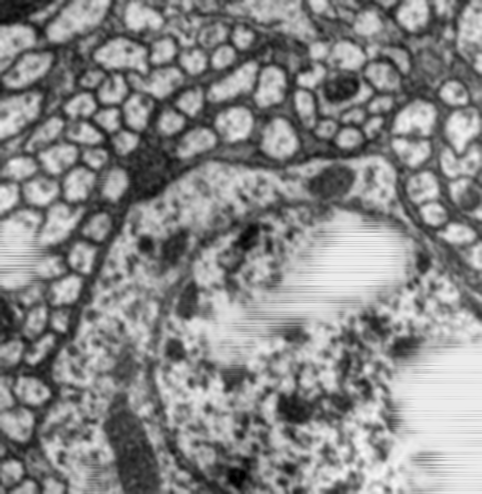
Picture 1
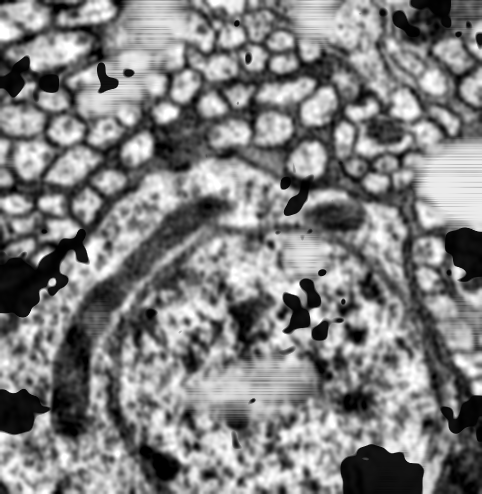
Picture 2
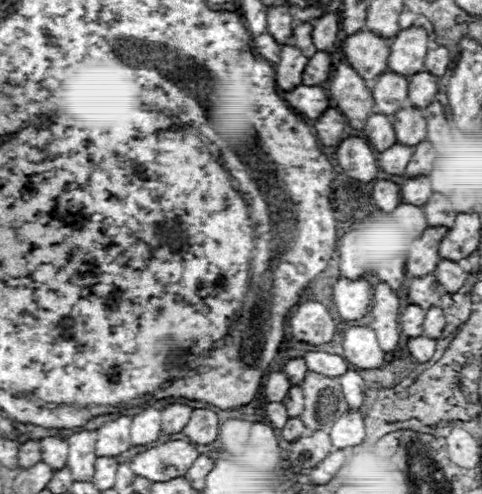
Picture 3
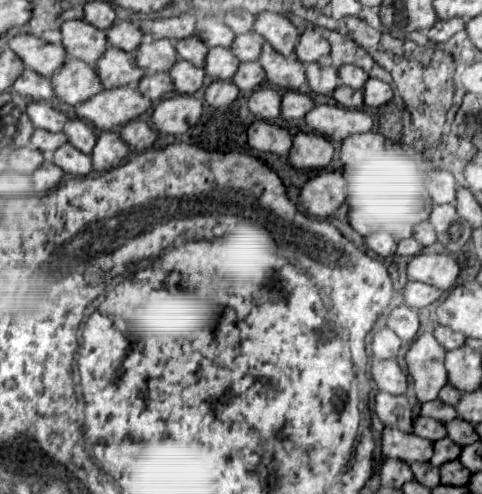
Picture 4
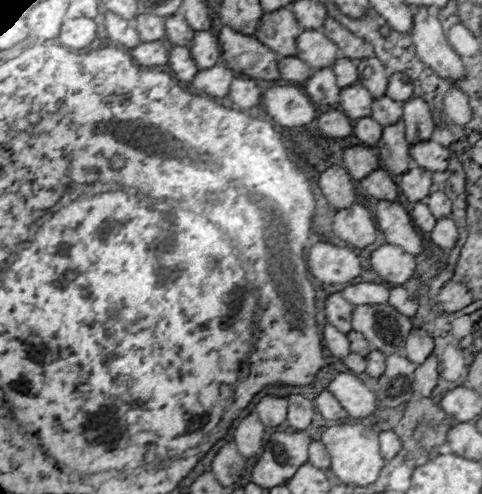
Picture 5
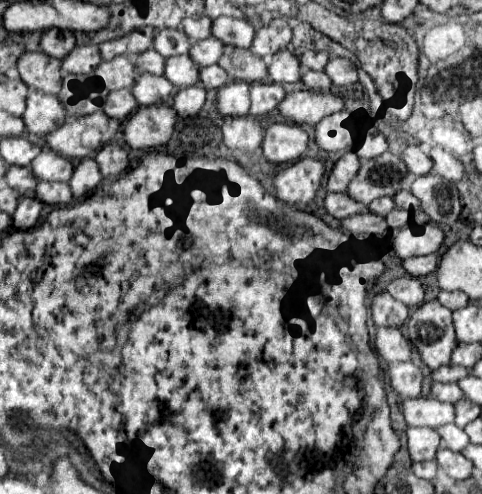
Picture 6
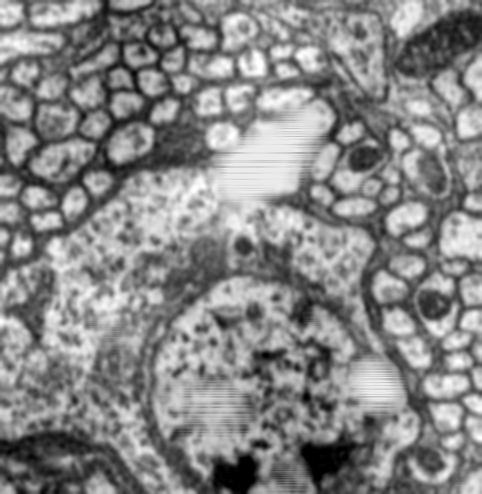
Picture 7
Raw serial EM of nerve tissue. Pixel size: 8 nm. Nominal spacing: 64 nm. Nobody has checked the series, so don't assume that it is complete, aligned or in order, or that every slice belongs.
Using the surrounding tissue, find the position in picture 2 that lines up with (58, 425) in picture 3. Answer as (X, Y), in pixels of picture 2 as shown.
(451, 392)

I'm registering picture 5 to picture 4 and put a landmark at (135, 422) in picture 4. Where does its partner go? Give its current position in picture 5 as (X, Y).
(42, 293)

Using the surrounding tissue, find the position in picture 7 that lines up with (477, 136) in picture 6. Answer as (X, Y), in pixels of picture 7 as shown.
(459, 103)

